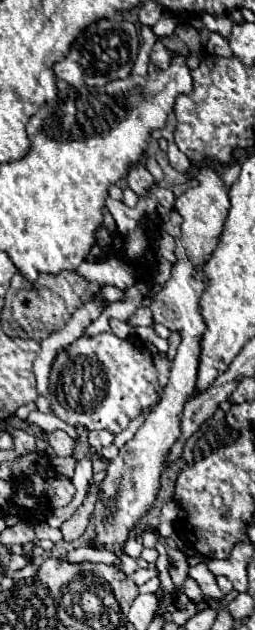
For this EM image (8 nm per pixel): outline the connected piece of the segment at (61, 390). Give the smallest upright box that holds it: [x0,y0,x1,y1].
[51,333,159,433]

